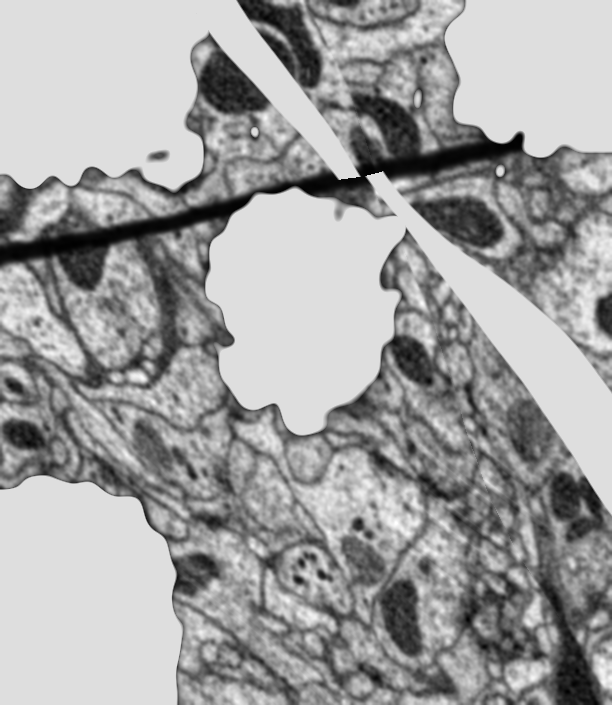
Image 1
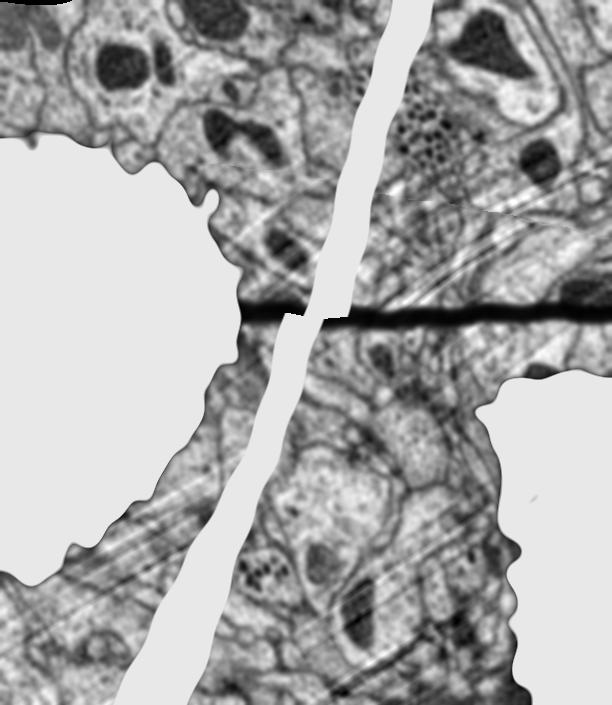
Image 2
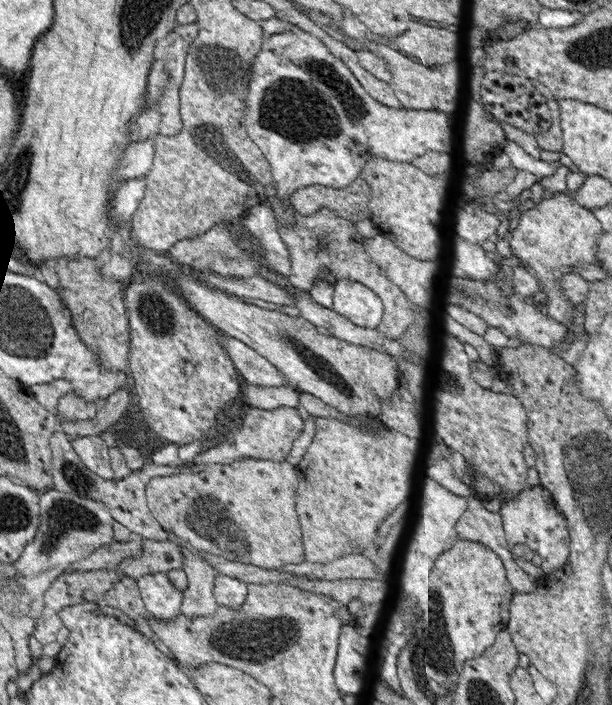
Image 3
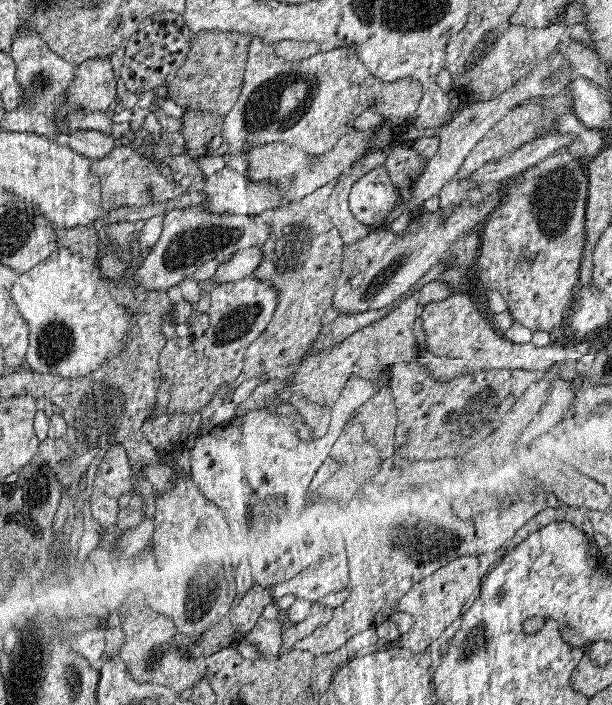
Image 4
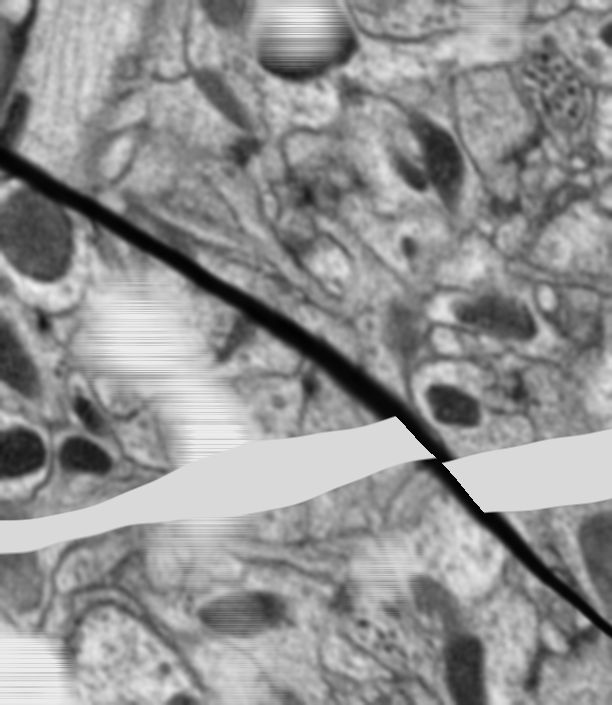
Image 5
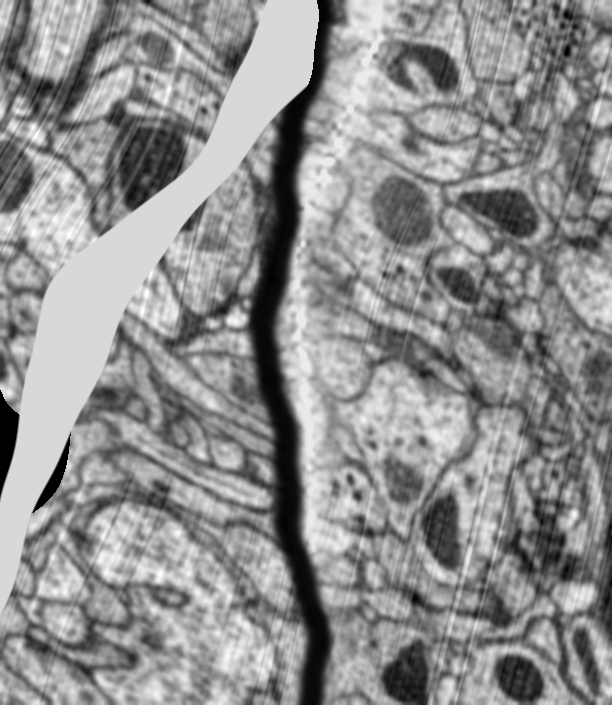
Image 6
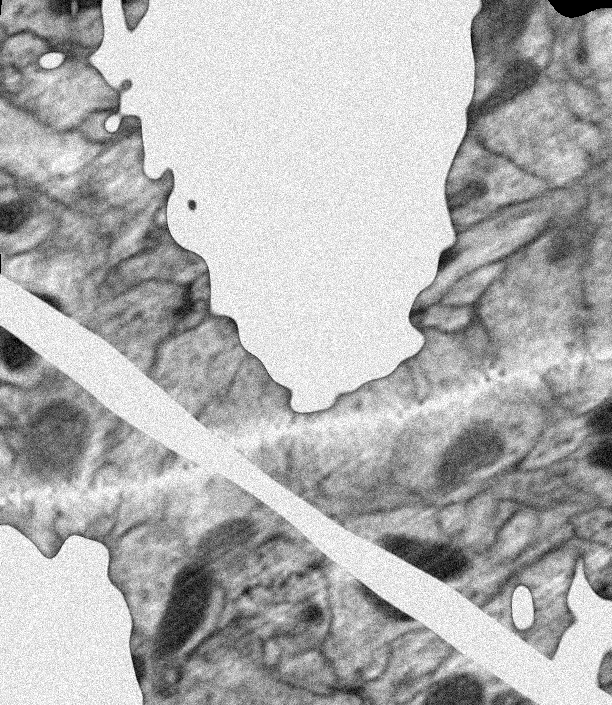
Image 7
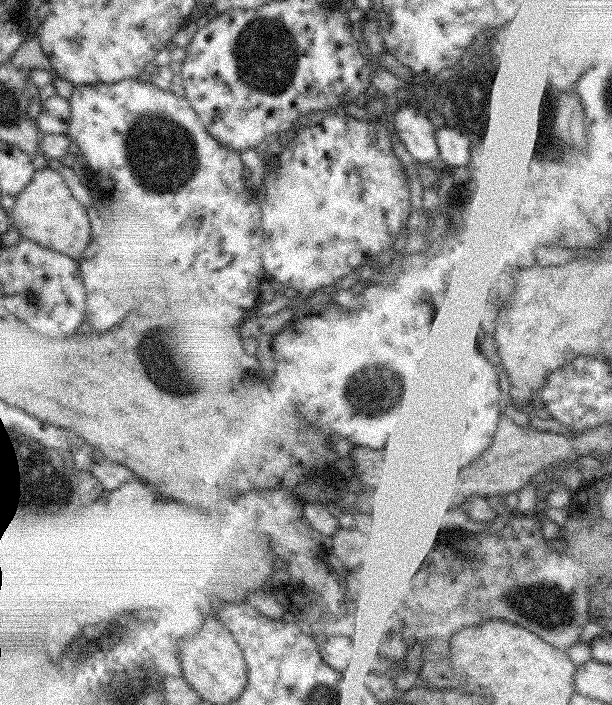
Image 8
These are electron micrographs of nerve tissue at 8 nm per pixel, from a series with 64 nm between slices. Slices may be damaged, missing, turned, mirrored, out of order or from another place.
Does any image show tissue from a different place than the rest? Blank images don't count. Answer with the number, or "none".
8

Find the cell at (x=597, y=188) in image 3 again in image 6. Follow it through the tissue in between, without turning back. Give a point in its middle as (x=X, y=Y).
(x=602, y=113)

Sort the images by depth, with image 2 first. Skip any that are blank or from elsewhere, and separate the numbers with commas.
2, 6, 1, 4, 5, 3, 7

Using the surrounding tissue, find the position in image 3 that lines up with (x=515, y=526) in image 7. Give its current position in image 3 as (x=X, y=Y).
(x=166, y=597)

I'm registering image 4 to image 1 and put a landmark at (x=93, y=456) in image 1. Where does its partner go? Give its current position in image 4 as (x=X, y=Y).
(x=545, y=429)

